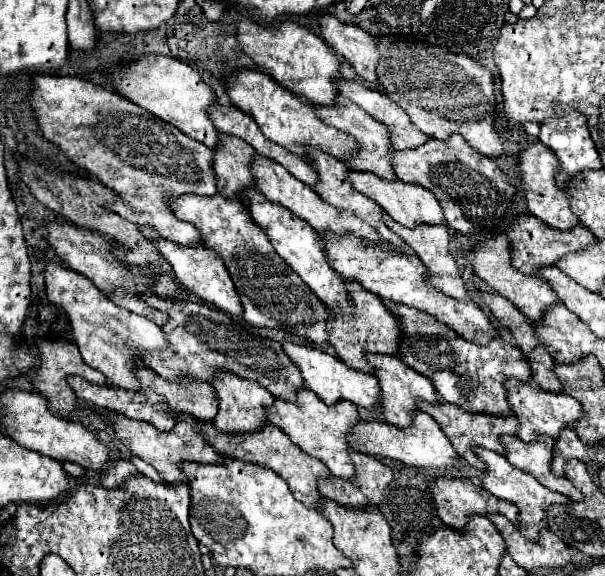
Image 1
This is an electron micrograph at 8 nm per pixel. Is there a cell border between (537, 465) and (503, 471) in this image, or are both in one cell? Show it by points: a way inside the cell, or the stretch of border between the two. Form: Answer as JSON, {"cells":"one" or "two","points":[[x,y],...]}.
{"cells":"two","points":[[505,455],[505,458],[513,466],[532,474],[545,488],[563,494],[570,501]]}

